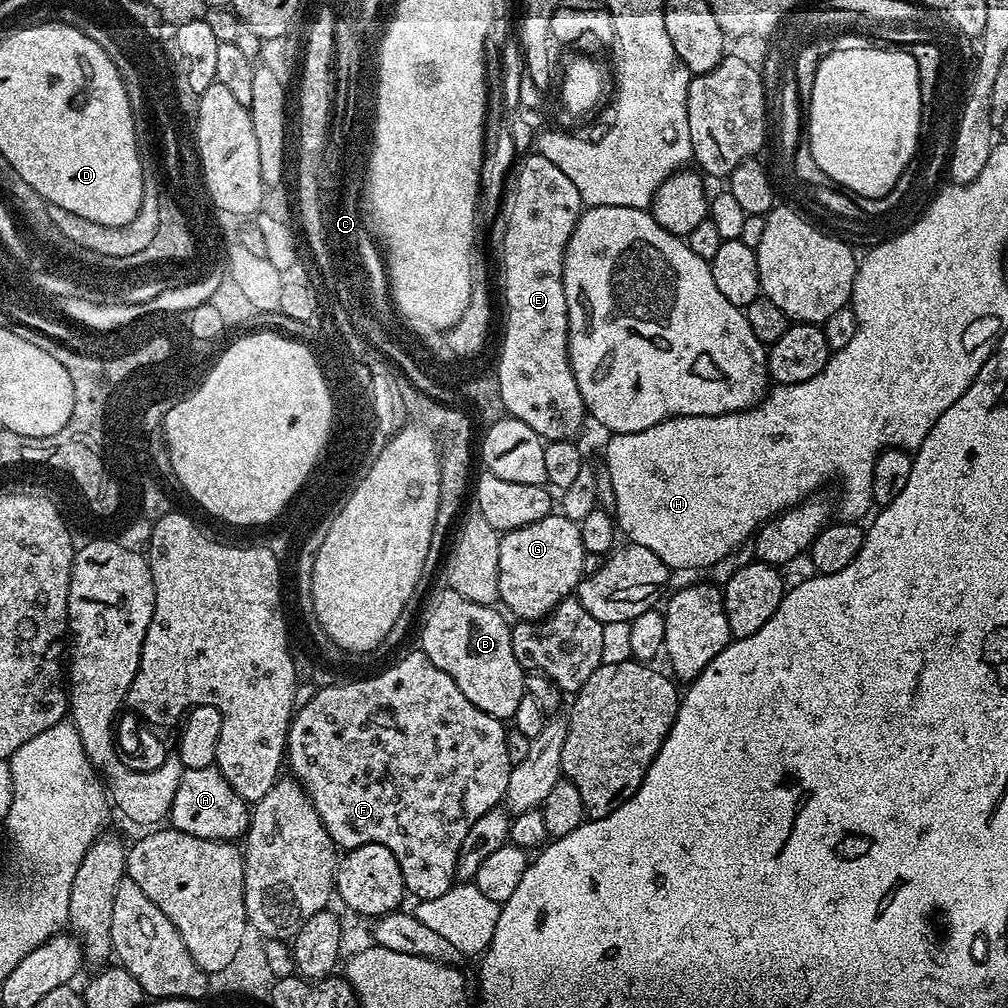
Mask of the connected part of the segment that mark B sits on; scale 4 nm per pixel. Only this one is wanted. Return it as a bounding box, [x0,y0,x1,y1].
[419,590,526,722]

